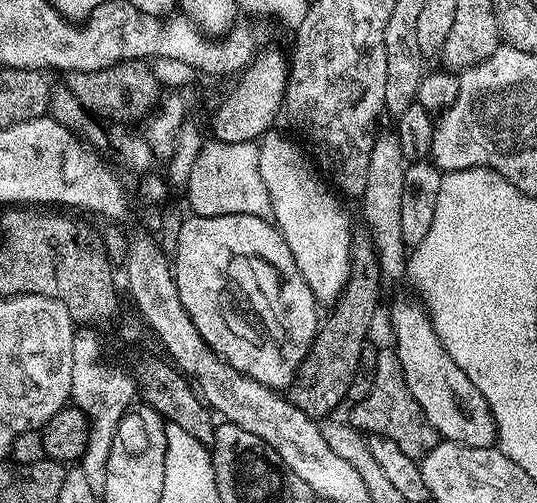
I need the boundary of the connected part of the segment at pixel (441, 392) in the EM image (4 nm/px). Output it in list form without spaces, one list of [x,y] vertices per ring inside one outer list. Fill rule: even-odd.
[[[418,302],[398,304],[390,312],[390,320],[394,323],[394,340],[398,343],[396,351],[406,373],[408,390],[439,437],[473,448],[495,447],[494,415],[490,413],[488,402],[484,394],[472,386],[468,374],[452,362],[448,350],[444,350],[425,307]]]

